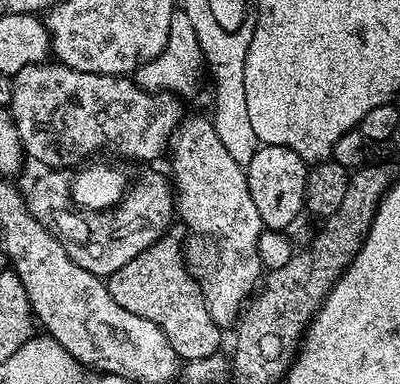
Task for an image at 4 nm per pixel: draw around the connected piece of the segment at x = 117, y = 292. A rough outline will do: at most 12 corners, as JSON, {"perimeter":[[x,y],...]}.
{"perimeter":[[171,223],[108,277],[116,303],[156,322],[179,361],[208,358],[223,329]]}

